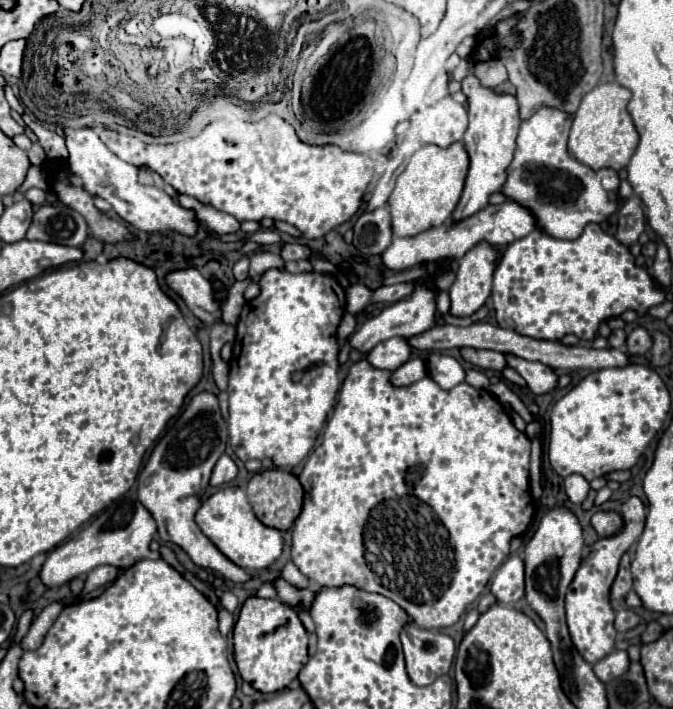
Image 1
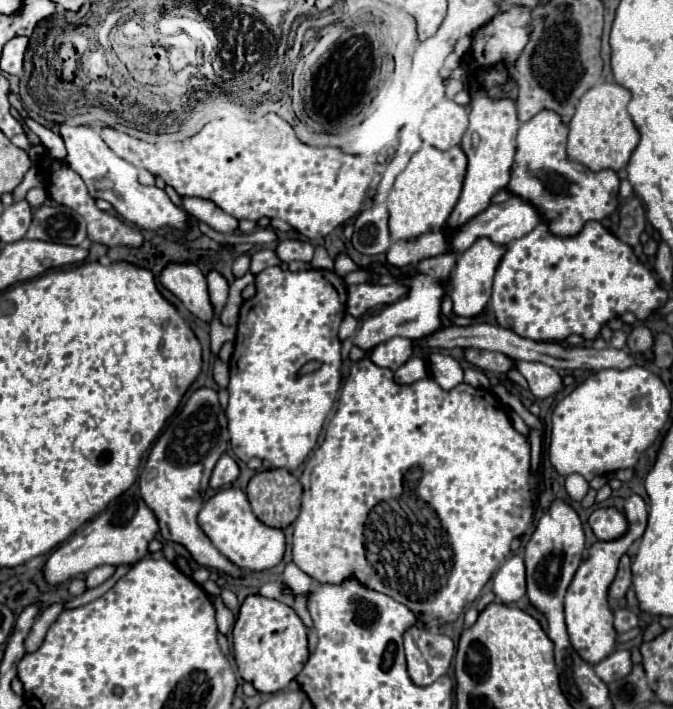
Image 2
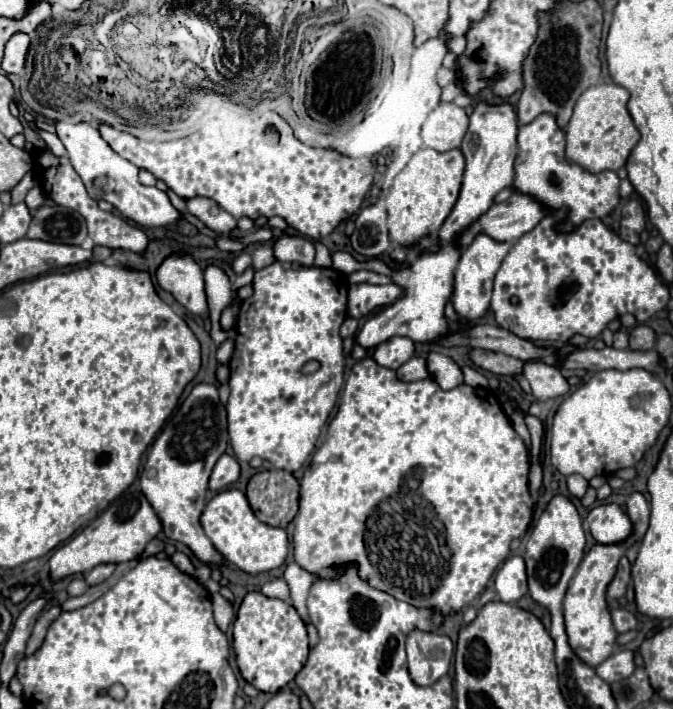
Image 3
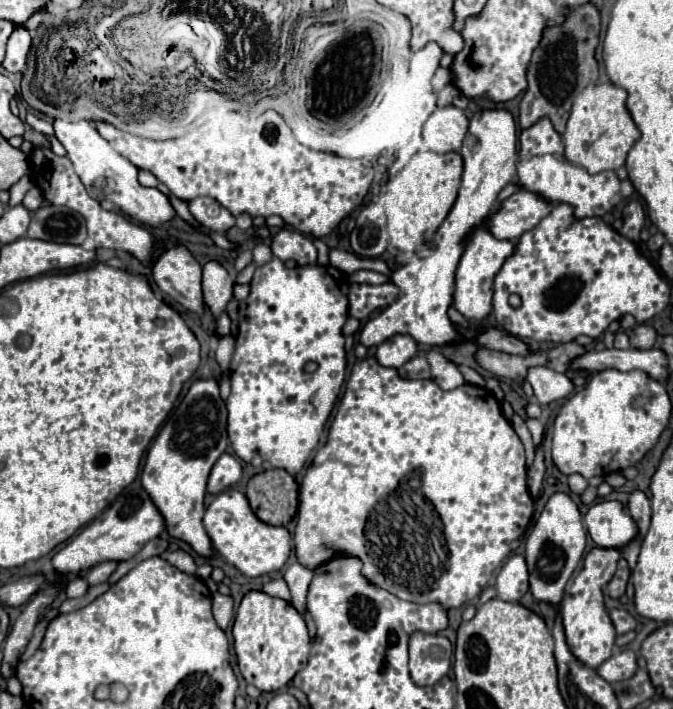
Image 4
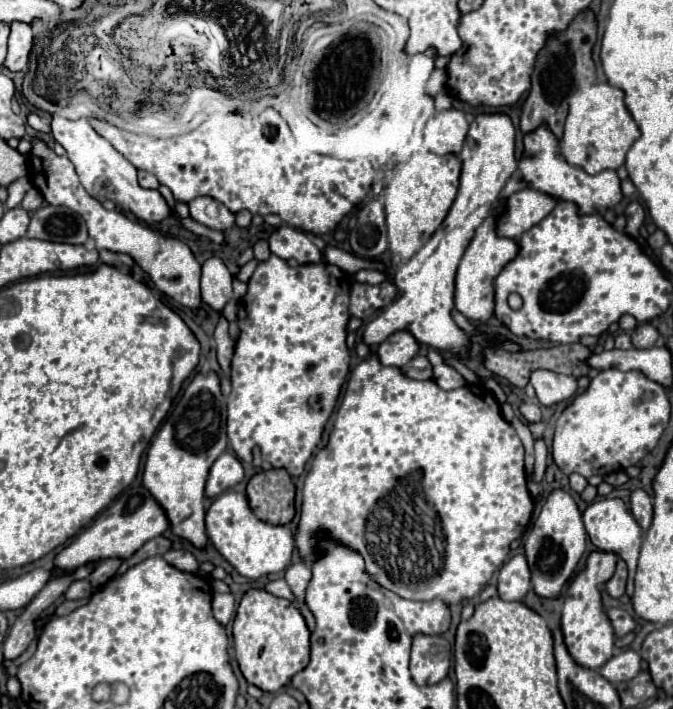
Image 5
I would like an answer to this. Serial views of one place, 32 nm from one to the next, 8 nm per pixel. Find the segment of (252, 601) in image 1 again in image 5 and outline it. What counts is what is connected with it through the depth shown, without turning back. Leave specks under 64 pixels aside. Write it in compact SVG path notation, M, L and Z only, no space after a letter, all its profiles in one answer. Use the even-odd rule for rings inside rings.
M248 590L244 594L236 610L232 638L242 676L264 692L278 692L308 664L310 632L300 610L290 600L276 598L264 590Z

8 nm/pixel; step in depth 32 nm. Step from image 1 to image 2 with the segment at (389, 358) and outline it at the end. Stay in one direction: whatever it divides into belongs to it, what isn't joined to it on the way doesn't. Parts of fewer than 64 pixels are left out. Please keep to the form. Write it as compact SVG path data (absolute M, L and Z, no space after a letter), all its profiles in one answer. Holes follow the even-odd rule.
M398 336L388 340L388 342L378 344L370 352L370 360L376 366L388 368L388 370L398 370L410 356L412 356L412 340L398 338Z

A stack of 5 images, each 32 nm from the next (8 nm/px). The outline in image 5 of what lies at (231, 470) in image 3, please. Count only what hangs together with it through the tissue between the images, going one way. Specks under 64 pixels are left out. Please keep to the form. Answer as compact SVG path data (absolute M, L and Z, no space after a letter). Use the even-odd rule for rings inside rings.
M224 452L210 468L208 482L206 482L206 496L214 498L214 496L226 492L228 488L236 486L242 478L244 478L244 468L242 468L240 460L232 454Z

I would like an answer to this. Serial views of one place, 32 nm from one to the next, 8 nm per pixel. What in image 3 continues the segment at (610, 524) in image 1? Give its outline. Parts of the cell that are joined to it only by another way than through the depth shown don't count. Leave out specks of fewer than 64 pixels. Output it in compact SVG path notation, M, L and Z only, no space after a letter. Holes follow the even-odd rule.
M604 504L590 510L586 522L590 524L590 532L600 544L616 544L630 536L632 522L628 514L616 504Z

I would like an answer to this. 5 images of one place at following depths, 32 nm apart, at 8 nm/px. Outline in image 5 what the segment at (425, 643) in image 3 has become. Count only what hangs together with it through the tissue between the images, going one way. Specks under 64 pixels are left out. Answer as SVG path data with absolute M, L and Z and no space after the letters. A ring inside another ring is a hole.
M416 634L412 638L410 674L418 686L436 684L446 678L452 658L452 646L444 636Z

